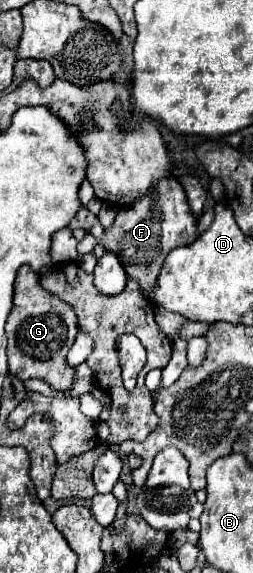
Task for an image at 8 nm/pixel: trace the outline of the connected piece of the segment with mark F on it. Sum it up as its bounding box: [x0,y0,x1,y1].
[99,178,199,304]

